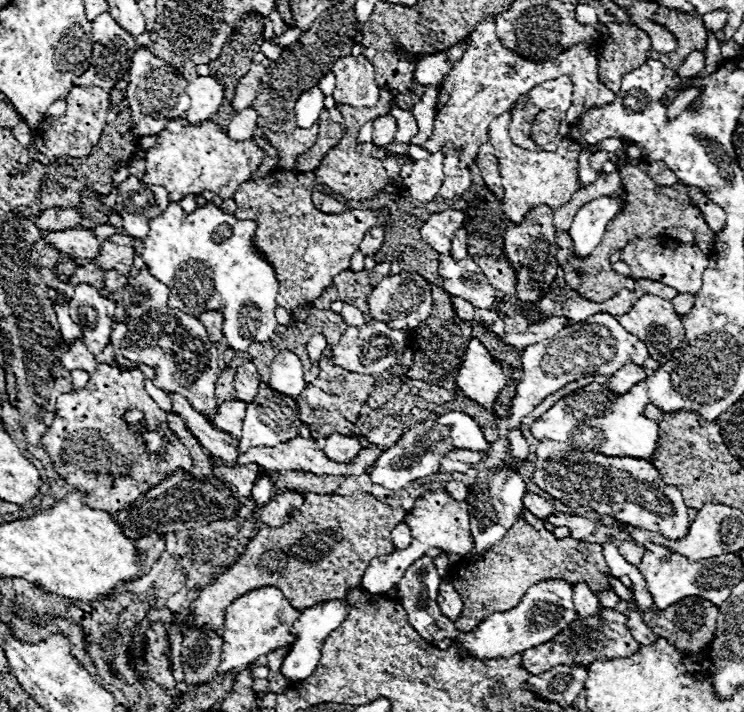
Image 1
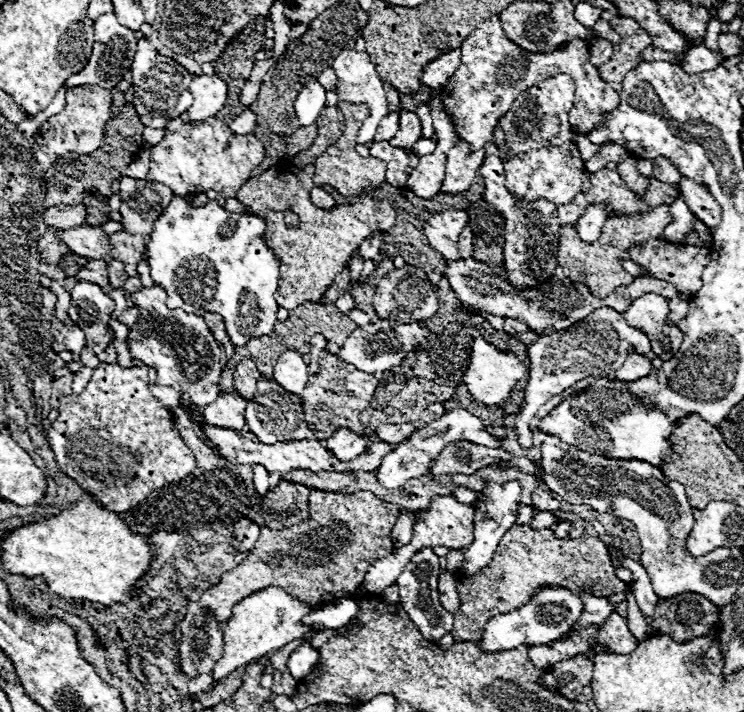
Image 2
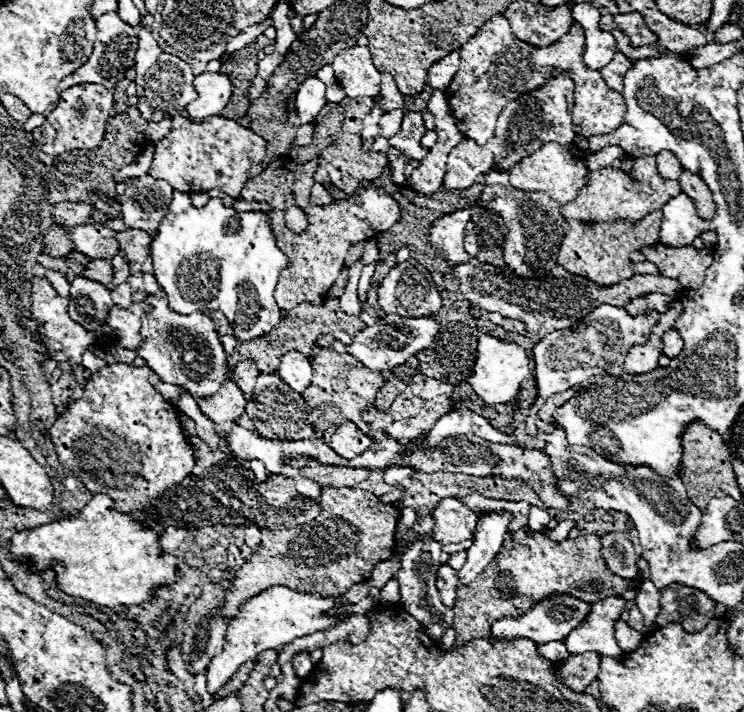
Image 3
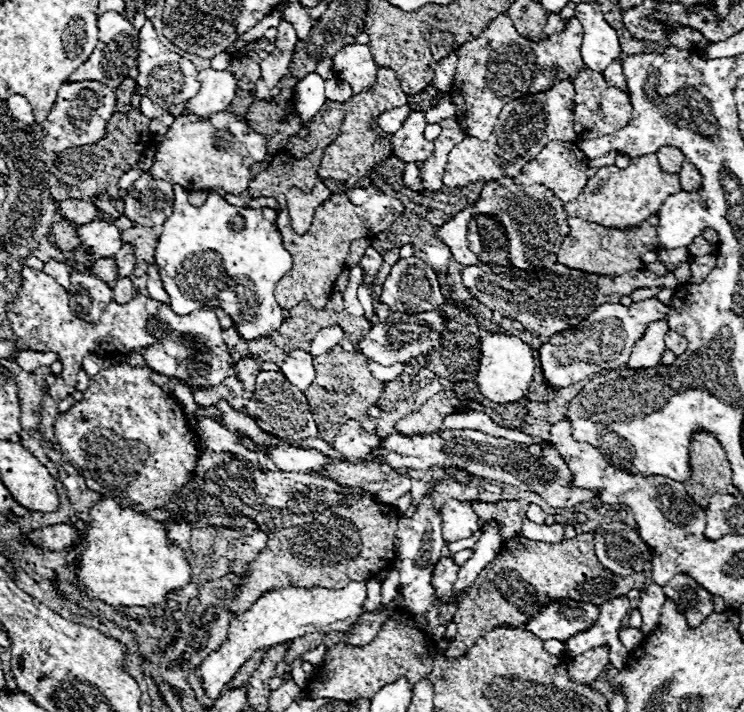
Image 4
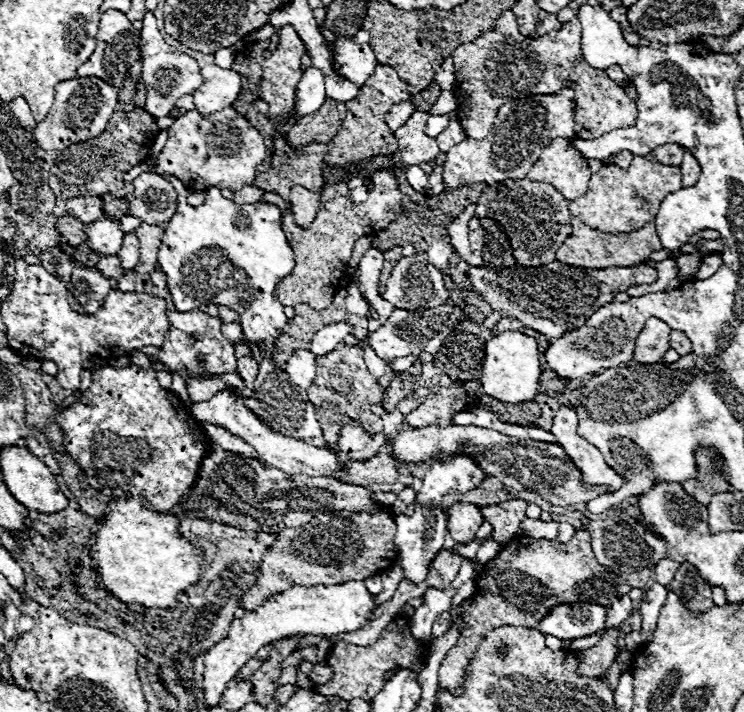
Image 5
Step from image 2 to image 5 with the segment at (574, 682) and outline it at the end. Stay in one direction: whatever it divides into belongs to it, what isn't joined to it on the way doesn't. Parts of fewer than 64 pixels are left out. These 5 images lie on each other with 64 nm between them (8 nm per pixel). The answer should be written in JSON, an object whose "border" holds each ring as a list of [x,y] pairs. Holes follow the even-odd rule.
{"border":[[[620,628],[608,630],[594,648],[584,652],[586,658],[580,662],[580,674],[582,676],[600,676],[600,674],[604,674],[616,660],[620,638],[622,638]]]}

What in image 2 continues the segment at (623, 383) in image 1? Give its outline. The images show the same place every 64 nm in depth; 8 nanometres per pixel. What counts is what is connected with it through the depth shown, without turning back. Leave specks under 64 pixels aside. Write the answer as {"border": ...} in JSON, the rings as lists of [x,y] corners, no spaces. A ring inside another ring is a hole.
{"border":[[[632,352],[632,356],[628,356],[624,366],[616,372],[616,378],[622,382],[630,382],[636,378],[648,376],[650,372],[652,372],[652,358],[640,356],[638,352]]]}

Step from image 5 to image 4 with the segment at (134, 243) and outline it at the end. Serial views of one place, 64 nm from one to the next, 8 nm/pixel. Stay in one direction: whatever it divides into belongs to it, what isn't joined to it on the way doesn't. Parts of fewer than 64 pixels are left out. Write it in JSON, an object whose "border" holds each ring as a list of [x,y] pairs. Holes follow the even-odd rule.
{"border":[[[126,244],[120,248],[120,252],[116,252],[116,266],[118,266],[118,278],[124,278],[124,276],[130,276],[132,270],[134,270],[134,264],[136,264],[136,256],[132,252],[132,244]]]}

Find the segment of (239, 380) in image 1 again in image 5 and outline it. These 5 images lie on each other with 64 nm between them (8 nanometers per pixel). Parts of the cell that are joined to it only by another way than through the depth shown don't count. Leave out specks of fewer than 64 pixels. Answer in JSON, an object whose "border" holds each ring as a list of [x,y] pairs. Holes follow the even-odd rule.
{"border":[[[242,356],[242,358],[238,358],[236,372],[246,382],[246,386],[252,388],[254,380],[256,380],[256,374],[258,374],[258,360],[254,356]]]}

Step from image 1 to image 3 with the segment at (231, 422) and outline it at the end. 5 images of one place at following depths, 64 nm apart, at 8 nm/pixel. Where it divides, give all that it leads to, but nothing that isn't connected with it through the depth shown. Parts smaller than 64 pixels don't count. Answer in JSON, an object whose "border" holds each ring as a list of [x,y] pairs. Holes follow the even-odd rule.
{"border":[[[226,380],[226,384],[216,392],[216,396],[210,398],[200,398],[196,400],[202,412],[216,424],[224,422],[238,422],[240,416],[244,414],[246,398],[244,392],[234,384],[234,380]]]}

